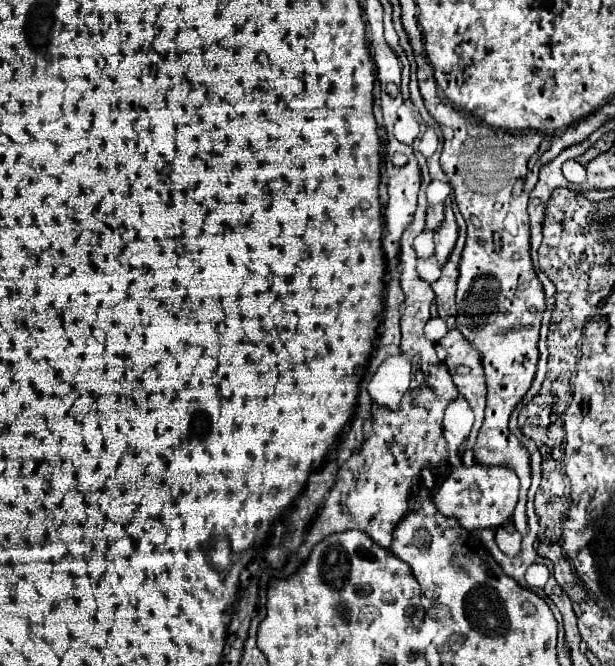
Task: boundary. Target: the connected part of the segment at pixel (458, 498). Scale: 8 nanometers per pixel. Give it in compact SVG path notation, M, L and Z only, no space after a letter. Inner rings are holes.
M461 466L449 468L449 474L439 480L437 488L433 490L433 502L443 516L455 518L461 528L465 530L483 530L483 528L501 528L515 510L519 496L519 478L509 468L499 466Z

